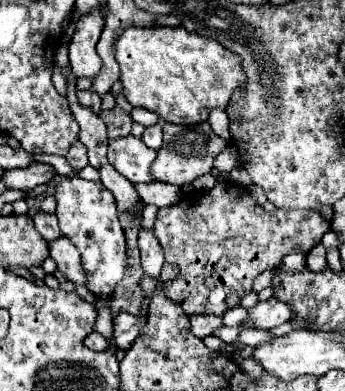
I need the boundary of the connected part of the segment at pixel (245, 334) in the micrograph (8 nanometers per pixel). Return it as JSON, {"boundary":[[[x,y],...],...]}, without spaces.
{"boundary":[[[244,327],[242,331],[240,331],[240,337],[238,337],[238,345],[242,345],[242,347],[246,347],[246,345],[250,345],[250,347],[258,347],[258,345],[262,345],[262,343],[270,343],[274,339],[274,335],[270,333],[270,331],[258,331],[258,329],[248,329],[248,327]]]}

